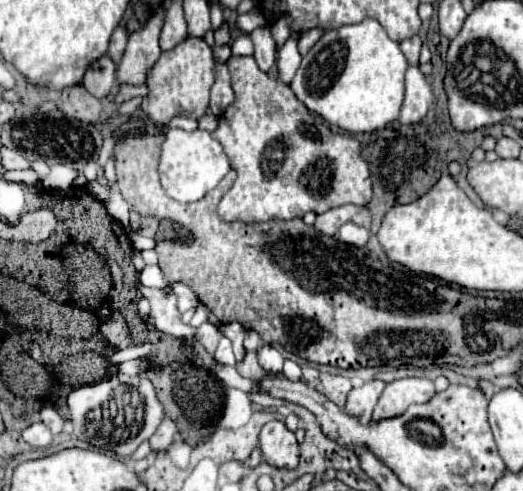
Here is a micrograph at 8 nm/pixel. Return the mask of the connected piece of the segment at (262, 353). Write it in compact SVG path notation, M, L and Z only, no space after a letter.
M263 345L259 349L259 365L267 371L267 373L281 373L283 369L283 355L273 347L273 345Z

